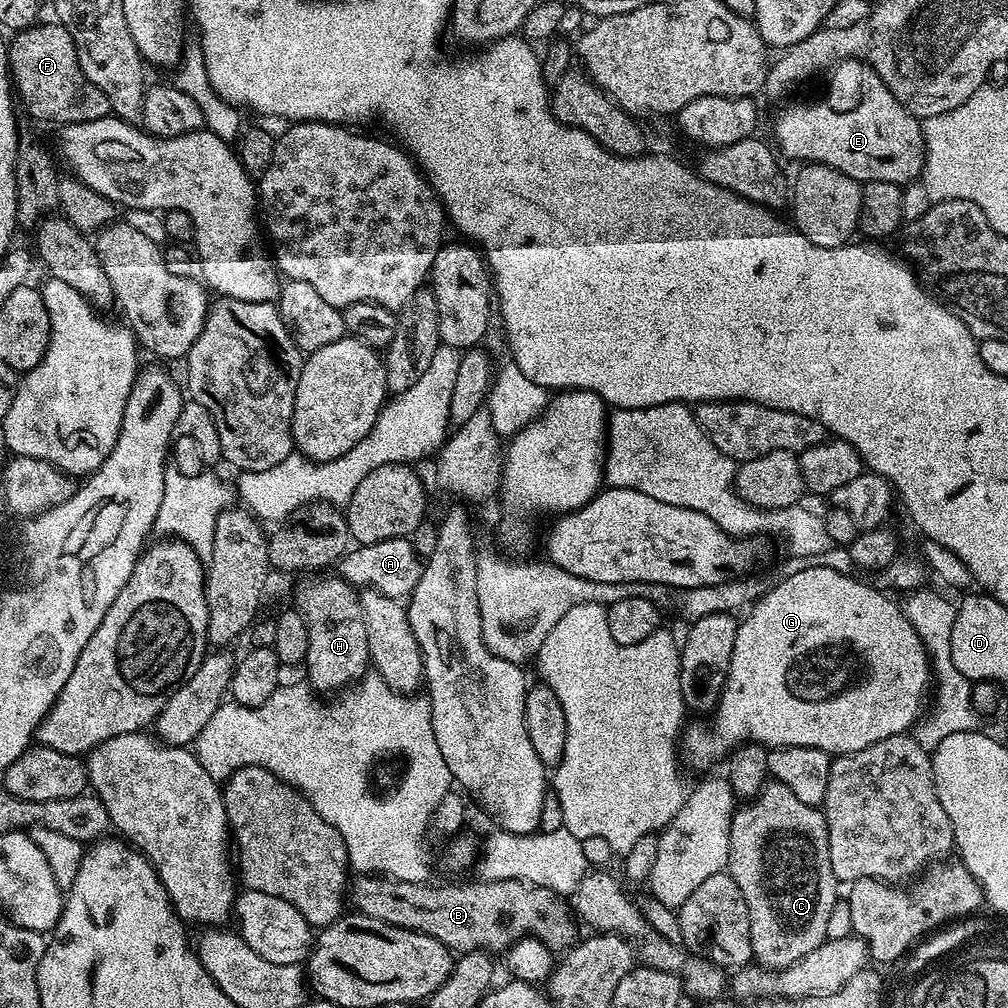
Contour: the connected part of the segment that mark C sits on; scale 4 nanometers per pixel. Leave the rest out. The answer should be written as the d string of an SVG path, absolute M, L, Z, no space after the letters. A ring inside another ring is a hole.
M765 784L757 796L741 803L732 814L726 871L738 882L738 890L742 890L742 898L746 898L750 910L750 940L757 965L773 970L785 968L828 939L826 922L838 898L838 881L834 870L830 870L828 823L817 805L801 802L787 786Z

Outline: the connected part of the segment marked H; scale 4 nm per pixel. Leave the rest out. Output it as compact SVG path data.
M328 574L317 575L320 576L317 580L308 580L300 588L300 596L304 599L302 611L310 634L310 650L306 661L308 677L306 680L317 693L332 692L331 694L336 694L355 684L361 676L369 671L370 657L368 639L366 638L366 622L362 622L362 606L357 589L340 579L339 575L324 575Z

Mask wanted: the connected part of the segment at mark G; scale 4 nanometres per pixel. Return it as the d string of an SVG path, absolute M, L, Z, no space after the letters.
M818 568L818 569L806 569L799 571L798 574L793 574L790 577L784 579L777 579L777 584L773 583L769 587L768 591L760 597L760 599L751 605L750 612L752 616L748 616L745 620L739 621L736 629L736 637L734 638L734 654L732 655L732 665L728 667L728 680L724 684L724 689L720 691L720 700L716 703L714 711L711 713L710 719L712 719L712 728L707 728L704 724L692 724L689 723L687 727L683 729L680 737L679 747L682 749L682 760L685 765L688 764L692 768L708 768L711 764L716 764L725 759L728 753L732 749L736 748L740 744L747 744L749 742L753 744L762 744L765 748L771 750L774 748L789 748L790 746L810 746L811 748L817 748L823 752L829 754L839 754L842 752L853 752L854 750L866 750L866 746L870 746L874 742L878 742L882 738L890 738L891 736L902 736L905 735L921 719L922 713L920 711L924 708L924 695L928 692L928 679L931 681L934 676L934 669L930 663L930 652L929 649L924 647L924 644L920 641L920 635L914 630L914 626L910 621L904 617L904 609L899 603L896 604L891 600L891 595L885 594L880 591L877 587L871 583L863 584L860 580L855 580L855 575L848 575L846 573L839 573L836 570Z

